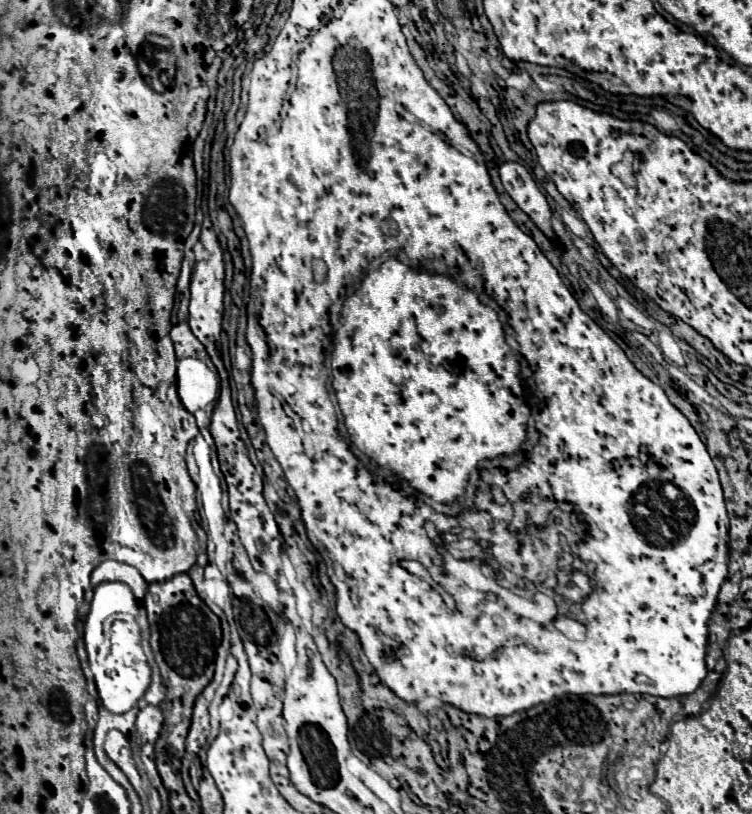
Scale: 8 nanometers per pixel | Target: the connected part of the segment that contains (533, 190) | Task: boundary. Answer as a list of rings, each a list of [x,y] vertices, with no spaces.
[[[505,162],[499,168],[499,174],[507,194],[515,200],[515,204],[545,232],[545,236],[555,240],[557,236],[551,228],[551,208],[531,174],[519,162]]]

